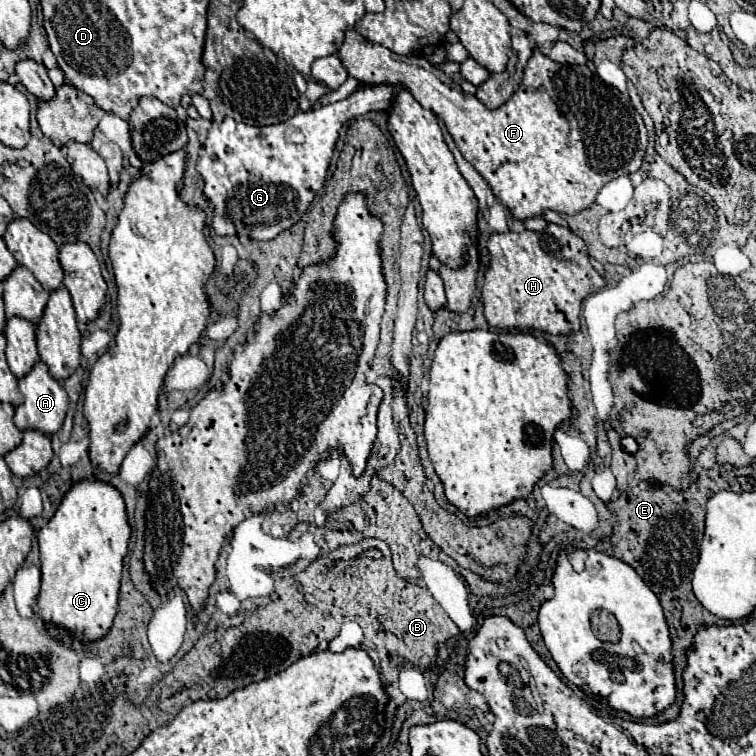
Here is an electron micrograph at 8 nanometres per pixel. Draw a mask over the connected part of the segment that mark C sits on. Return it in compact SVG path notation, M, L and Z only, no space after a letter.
M99 478L73 482L47 530L41 530L37 538L41 552L39 610L43 620L67 628L81 642L105 636L117 612L123 558L131 538L123 494Z

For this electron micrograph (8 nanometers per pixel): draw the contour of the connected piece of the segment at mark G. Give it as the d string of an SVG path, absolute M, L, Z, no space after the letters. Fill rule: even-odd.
M371 84L363 90L353 92L341 102L325 104L311 112L297 112L289 122L281 122L277 126L249 126L233 122L233 118L225 118L223 122L213 122L209 128L207 140L203 144L203 154L197 160L197 170L205 180L205 196L215 204L215 220L213 230L219 236L227 234L227 220L233 222L237 234L247 234L255 240L273 240L283 230L291 228L309 208L315 194L323 188L327 168L335 150L335 142L339 136L339 128L357 116L369 114L373 110L387 110L395 98L395 84Z

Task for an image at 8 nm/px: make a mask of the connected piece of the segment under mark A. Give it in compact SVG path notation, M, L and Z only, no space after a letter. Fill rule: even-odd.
M39 360L39 362L31 368L29 374L25 374L23 378L19 378L19 390L21 390L21 394L25 396L25 400L23 400L23 404L19 404L19 406L15 408L15 416L13 416L15 426L17 426L19 430L25 430L25 428L33 426L33 428L37 428L37 430L41 430L41 432L45 432L45 434L55 434L55 432L61 428L63 420L65 420L67 406L69 406L69 396L67 396L65 388L61 386L61 382L55 380L55 378L49 374L47 364Z

